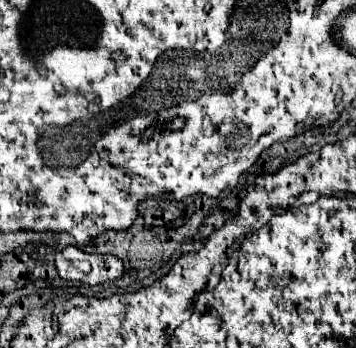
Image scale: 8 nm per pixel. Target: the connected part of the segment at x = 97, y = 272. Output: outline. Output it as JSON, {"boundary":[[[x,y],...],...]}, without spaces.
{"boundary":[[[65,246],[55,254],[55,266],[61,278],[85,284],[111,282],[123,274],[123,262],[111,254],[91,254],[77,246]]]}

